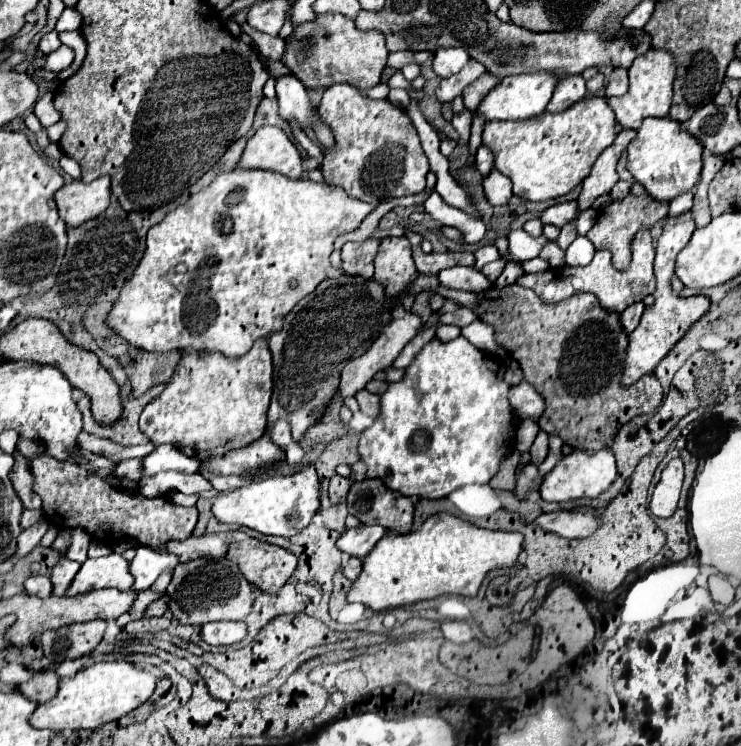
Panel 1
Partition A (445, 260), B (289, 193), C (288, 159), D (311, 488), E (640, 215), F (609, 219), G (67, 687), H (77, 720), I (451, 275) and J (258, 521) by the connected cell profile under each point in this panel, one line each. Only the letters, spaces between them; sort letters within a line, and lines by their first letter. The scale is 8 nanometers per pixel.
A
B
C
D J
E F
G H
I

